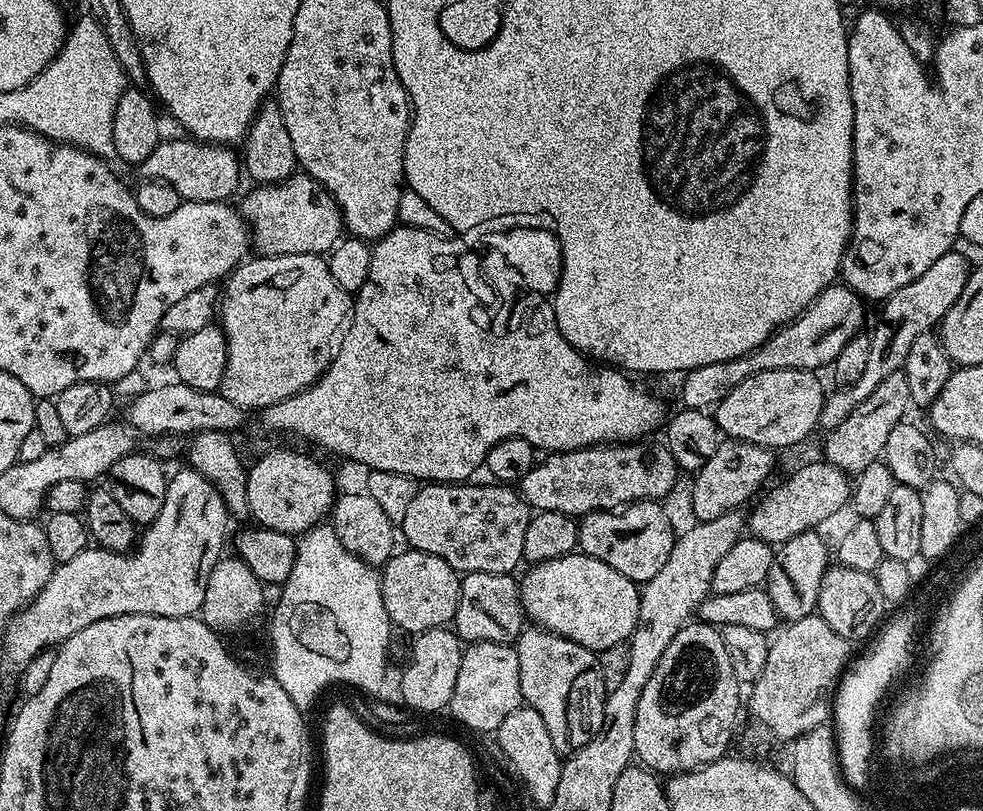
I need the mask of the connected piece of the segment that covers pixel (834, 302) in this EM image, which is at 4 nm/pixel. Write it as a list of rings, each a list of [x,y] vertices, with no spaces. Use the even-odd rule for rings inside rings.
[[[834,282],[791,324],[776,329],[751,352],[726,362],[710,362],[710,366],[698,366],[683,377],[680,384],[680,396],[683,407],[701,410],[715,409],[717,404],[740,385],[746,378],[766,370],[806,370],[816,372],[823,364],[831,365],[842,354],[842,346],[850,338],[861,335],[864,324],[865,301],[847,284]]]

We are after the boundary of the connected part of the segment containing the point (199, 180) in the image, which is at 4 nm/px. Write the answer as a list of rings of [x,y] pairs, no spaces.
[[[161,139],[160,145],[138,165],[138,172],[145,180],[161,180],[178,190],[181,201],[228,202],[242,180],[242,160],[235,147],[227,144],[206,144],[203,140]]]

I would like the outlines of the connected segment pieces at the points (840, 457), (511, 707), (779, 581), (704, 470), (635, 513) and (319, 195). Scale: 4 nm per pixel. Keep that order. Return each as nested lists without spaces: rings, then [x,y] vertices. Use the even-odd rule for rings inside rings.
[[[903,370],[890,374],[890,378],[885,378],[878,385],[878,390],[874,390],[874,394],[870,394],[870,398],[866,398],[866,402],[862,402],[862,406],[858,406],[854,414],[846,418],[846,422],[842,422],[842,426],[831,429],[825,435],[828,437],[824,440],[823,459],[838,466],[846,474],[859,474],[866,470],[866,466],[877,463],[884,455],[890,430],[894,430],[894,426],[905,419],[907,412],[904,411],[910,408],[911,399],[910,385],[906,382]]]
[[[498,642],[468,644],[462,654],[462,666],[458,666],[458,682],[454,682],[450,705],[453,718],[472,732],[492,734],[521,704],[520,671],[515,647]]]
[[[816,530],[803,532],[775,549],[768,571],[766,591],[781,621],[801,620],[817,611],[819,588],[830,567],[830,544],[828,548],[820,534]]]
[[[721,439],[718,450],[695,473],[692,484],[692,512],[697,521],[713,520],[724,512],[739,509],[768,479],[776,468],[777,453],[750,442]]]
[[[640,500],[636,504],[626,504],[619,510],[588,513],[579,521],[579,551],[590,558],[598,558],[598,562],[606,562],[606,566],[618,570],[618,574],[630,578],[637,586],[647,584],[650,578],[654,578],[654,574],[658,574],[658,570],[662,570],[666,558],[670,558],[670,550],[678,535],[677,529],[672,529],[672,524],[664,513],[664,506],[654,500]]]
[[[294,174],[282,184],[262,184],[251,190],[238,211],[248,222],[250,244],[259,255],[327,254],[345,231],[338,201],[310,175]]]

